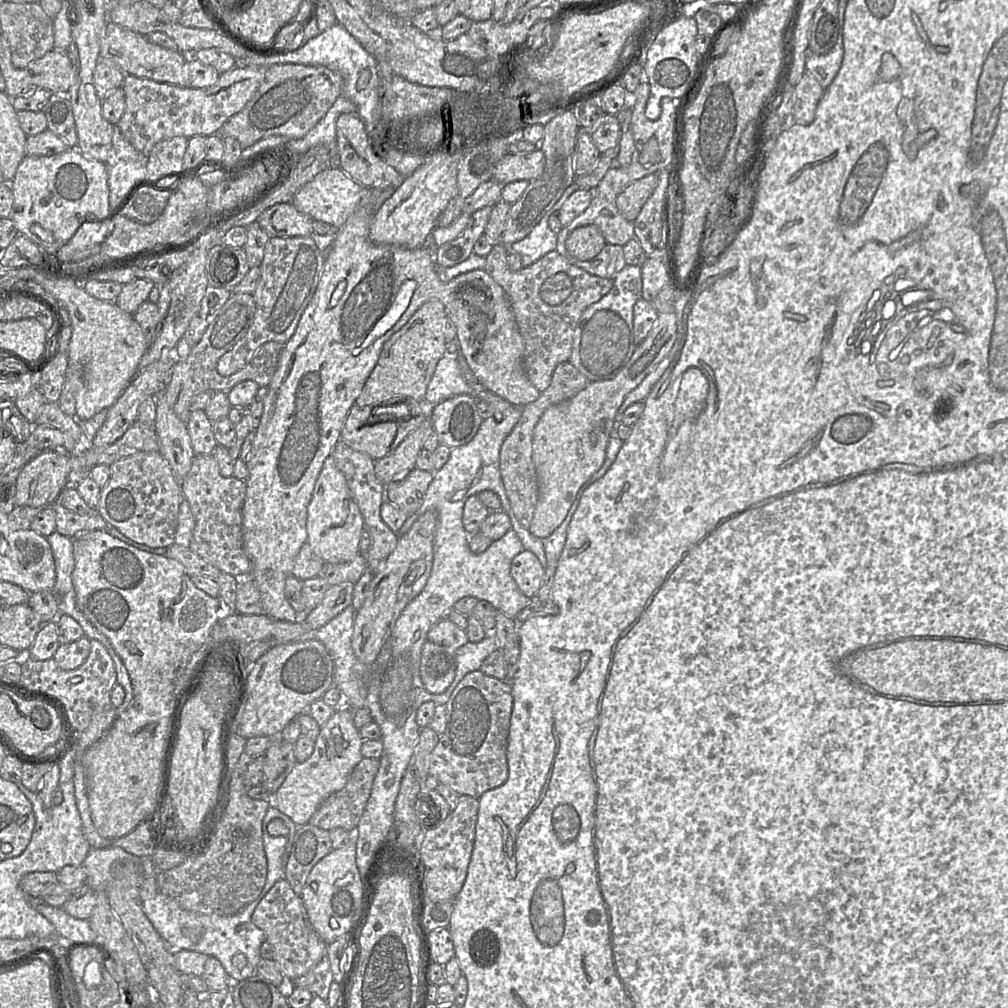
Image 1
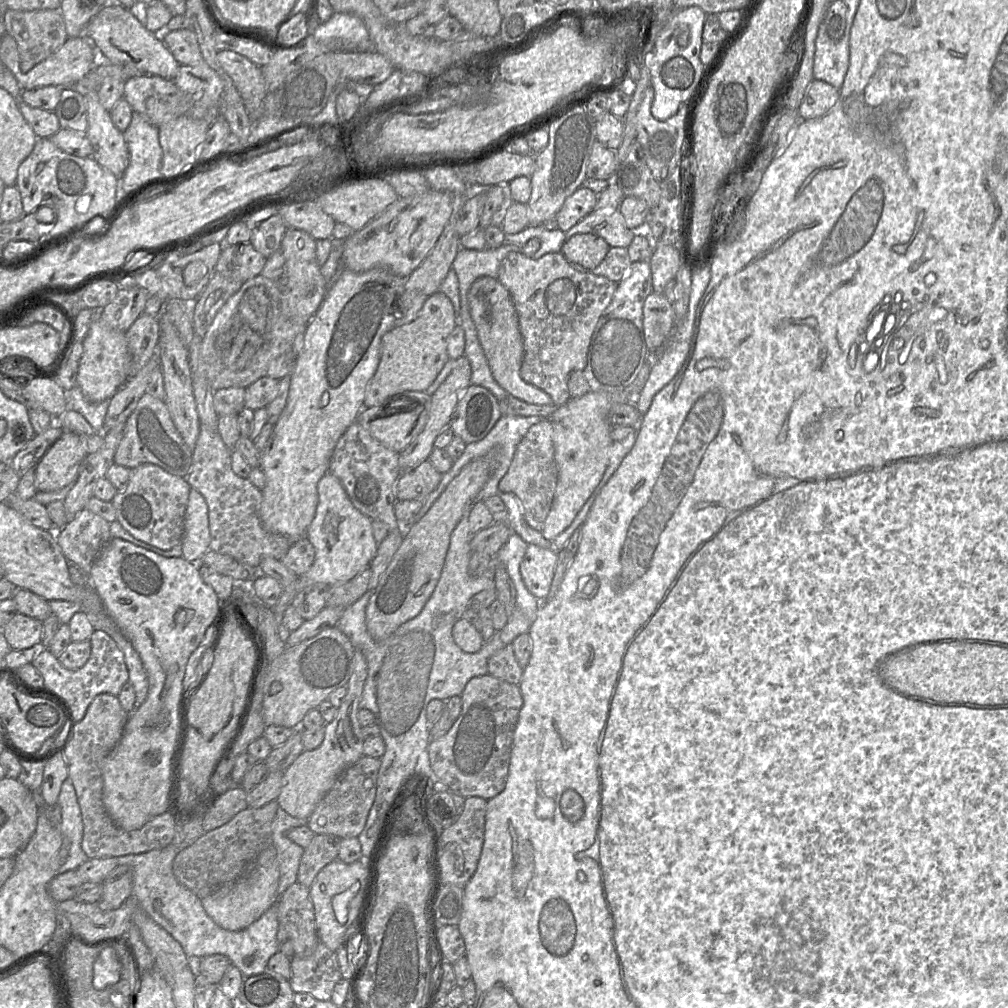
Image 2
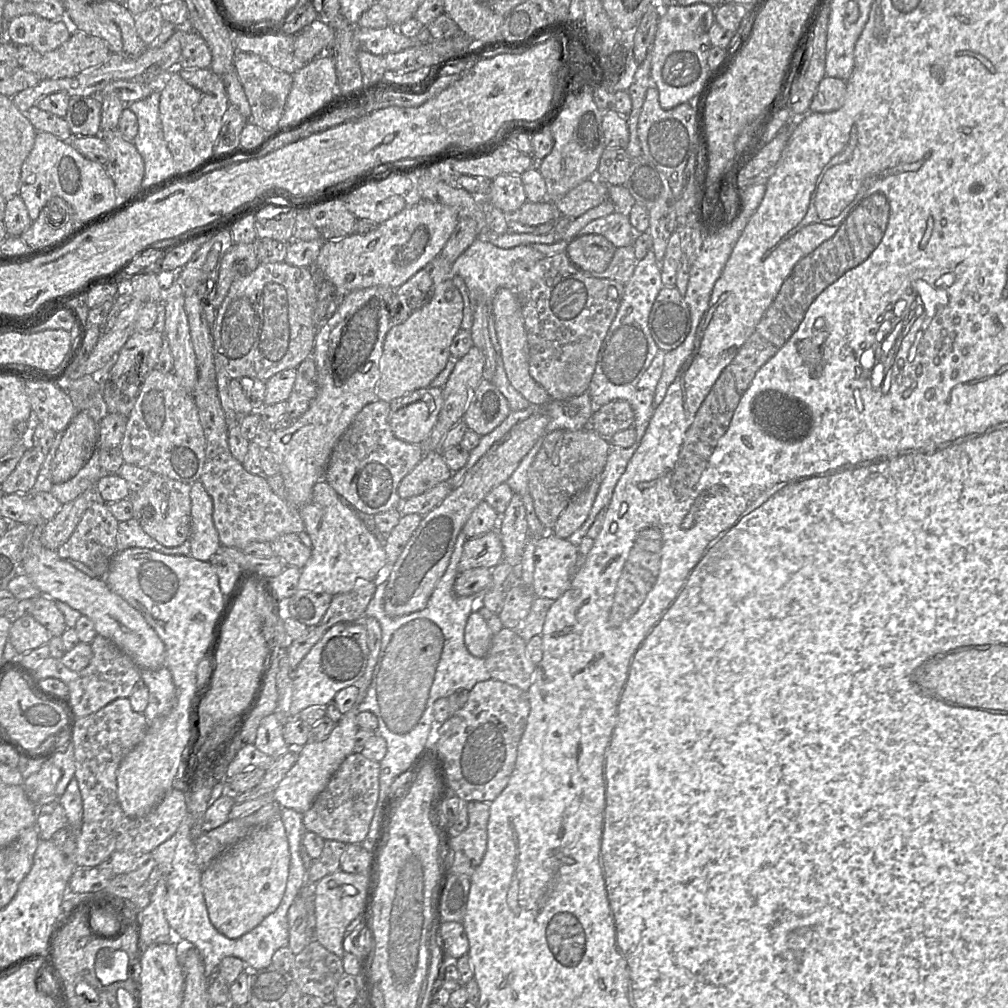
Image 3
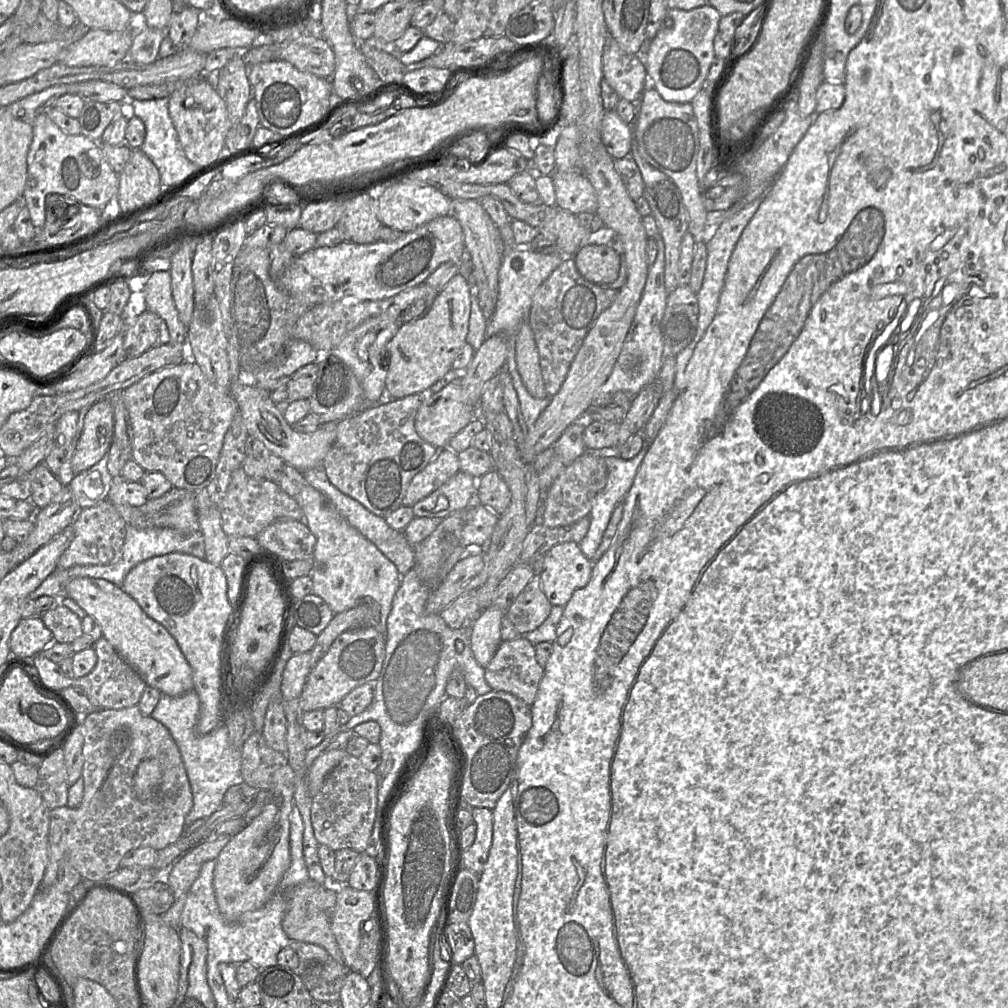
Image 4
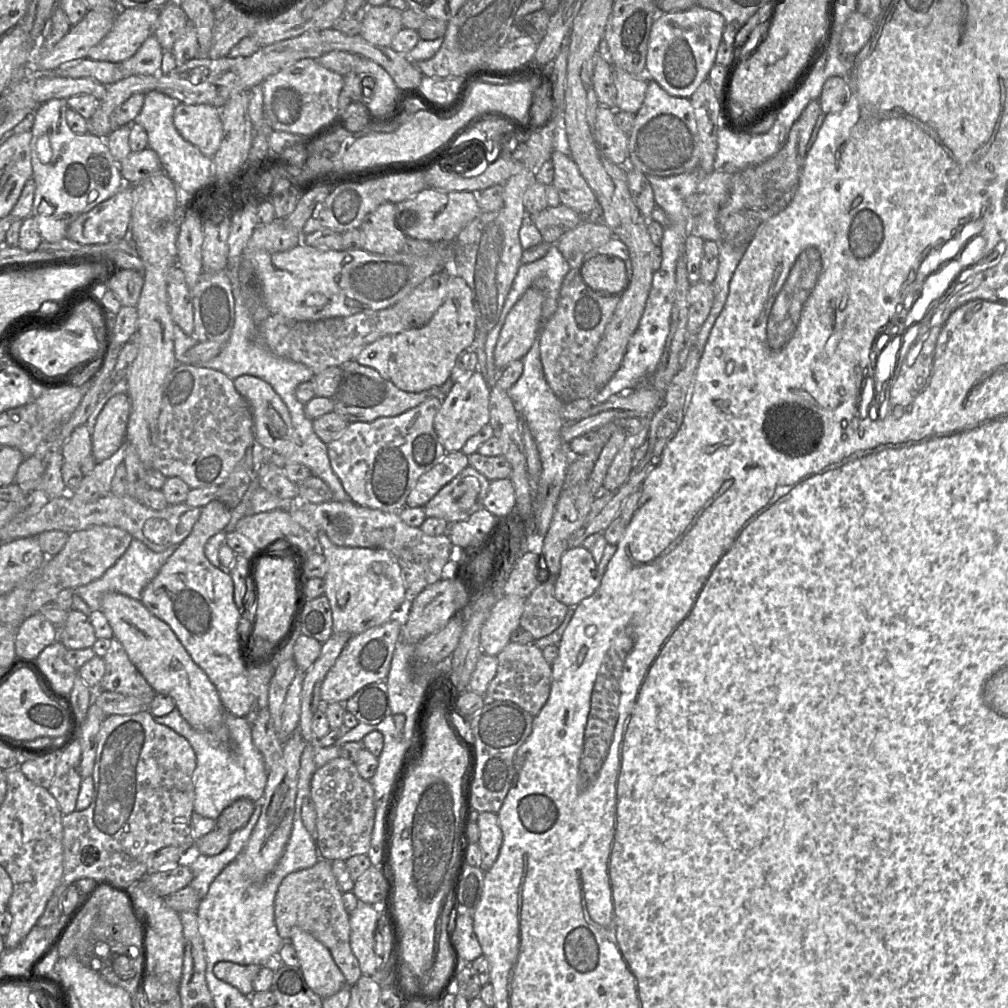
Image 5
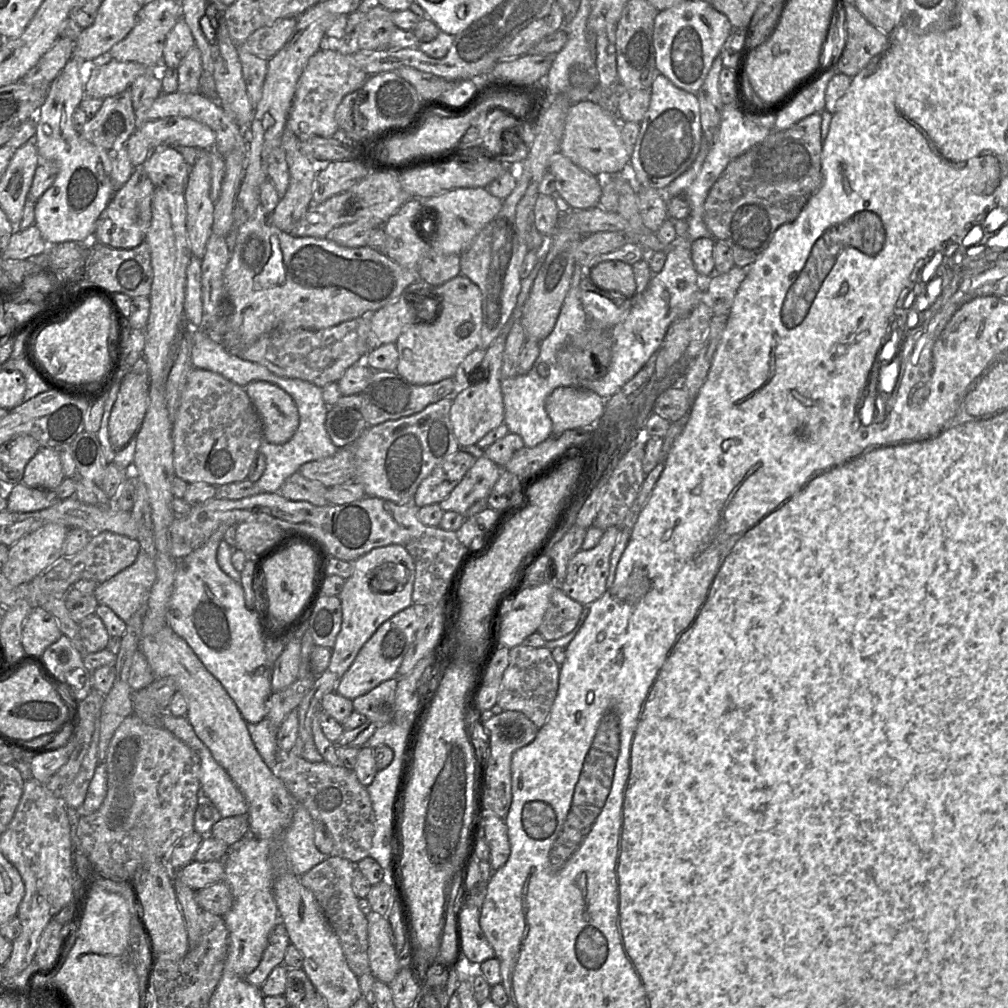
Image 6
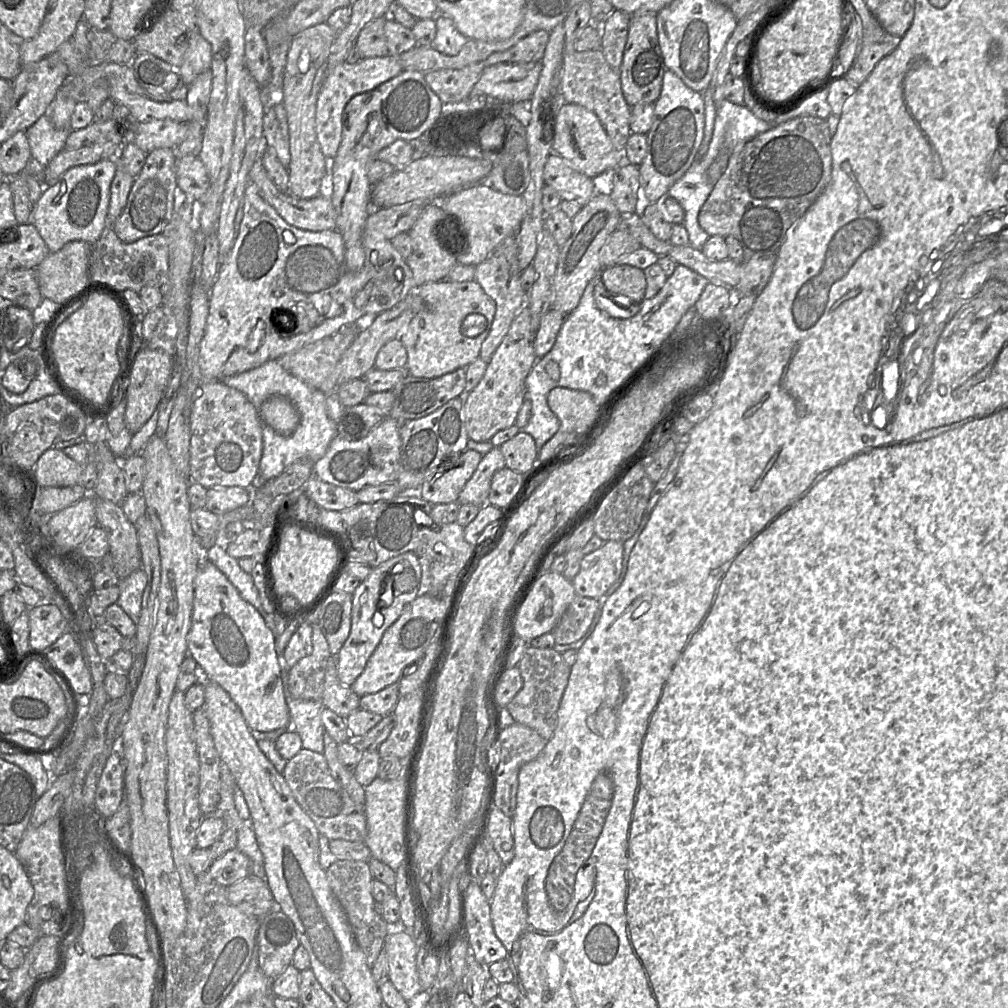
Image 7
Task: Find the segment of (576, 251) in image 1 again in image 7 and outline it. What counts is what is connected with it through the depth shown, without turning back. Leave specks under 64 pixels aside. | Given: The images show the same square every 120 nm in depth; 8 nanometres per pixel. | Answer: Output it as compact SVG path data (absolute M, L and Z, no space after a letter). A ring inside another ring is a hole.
M624 264L603 267L600 279L606 289L614 296L628 299L629 307L633 303L641 305L645 300L647 283L642 269Z

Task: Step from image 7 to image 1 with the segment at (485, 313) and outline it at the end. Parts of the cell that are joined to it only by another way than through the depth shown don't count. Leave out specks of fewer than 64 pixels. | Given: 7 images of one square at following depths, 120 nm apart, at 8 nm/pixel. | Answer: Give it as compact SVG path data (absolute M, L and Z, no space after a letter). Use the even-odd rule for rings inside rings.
M432 299L424 303L409 321L384 343L378 362L355 405L376 407L393 400L412 408L411 403L406 400L423 401L436 365L447 351L444 337L447 316L445 306L439 300Z

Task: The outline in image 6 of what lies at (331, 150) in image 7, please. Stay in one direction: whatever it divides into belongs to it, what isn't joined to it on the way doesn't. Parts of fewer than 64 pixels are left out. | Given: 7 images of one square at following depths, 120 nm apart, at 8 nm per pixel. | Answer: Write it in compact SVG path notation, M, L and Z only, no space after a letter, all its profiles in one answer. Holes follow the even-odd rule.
M322 49L316 52L307 62L296 86L295 95L286 122L300 140L319 136L331 138L339 135L335 118L342 99L349 93L359 90L369 75L352 65L349 55L337 49Z

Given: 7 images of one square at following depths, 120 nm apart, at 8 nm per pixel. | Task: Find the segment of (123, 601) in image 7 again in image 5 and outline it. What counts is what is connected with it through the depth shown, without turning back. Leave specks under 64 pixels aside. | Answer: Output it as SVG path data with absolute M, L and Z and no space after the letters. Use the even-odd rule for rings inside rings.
M132 538L128 549L113 566L111 566L99 579L75 588L74 594L81 597L91 611L100 610L101 599L106 593L120 593L135 600L140 600L145 587L156 577L161 567L166 563L178 546L179 545L172 545L163 552L154 552L140 540Z

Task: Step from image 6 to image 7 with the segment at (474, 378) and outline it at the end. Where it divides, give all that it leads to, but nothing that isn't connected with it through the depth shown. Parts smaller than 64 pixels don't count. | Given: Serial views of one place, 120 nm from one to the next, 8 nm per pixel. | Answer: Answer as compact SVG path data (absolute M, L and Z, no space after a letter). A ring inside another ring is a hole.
M523 306L487 363L482 379L462 398L469 439L490 441L498 431L515 425L518 412L526 400L525 379L538 359L534 351L534 336L531 312L527 306Z

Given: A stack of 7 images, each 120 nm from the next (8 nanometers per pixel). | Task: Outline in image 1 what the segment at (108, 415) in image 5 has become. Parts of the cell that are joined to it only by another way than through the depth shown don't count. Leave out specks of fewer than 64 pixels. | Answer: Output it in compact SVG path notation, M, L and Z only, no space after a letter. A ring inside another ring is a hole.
M43 451L21 469L15 483L15 506L46 508L52 506L61 492L70 485L71 455L62 451Z

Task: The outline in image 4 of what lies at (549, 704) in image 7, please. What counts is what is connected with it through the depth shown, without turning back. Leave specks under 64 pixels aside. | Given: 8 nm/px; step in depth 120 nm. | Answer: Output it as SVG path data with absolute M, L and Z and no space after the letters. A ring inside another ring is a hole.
M521 636L514 640L502 641L492 660L485 667L485 679L495 691L510 693L531 706L537 696L544 667L536 660L535 645Z

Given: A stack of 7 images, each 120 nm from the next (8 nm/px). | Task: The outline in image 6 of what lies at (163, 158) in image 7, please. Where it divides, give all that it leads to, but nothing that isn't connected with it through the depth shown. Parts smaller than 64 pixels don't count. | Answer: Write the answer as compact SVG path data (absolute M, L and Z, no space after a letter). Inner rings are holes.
M139 166L134 169L129 180L114 192L107 207L96 221L93 239L119 249L132 248L140 245L146 237L152 220L152 198L156 186L148 178L144 169Z

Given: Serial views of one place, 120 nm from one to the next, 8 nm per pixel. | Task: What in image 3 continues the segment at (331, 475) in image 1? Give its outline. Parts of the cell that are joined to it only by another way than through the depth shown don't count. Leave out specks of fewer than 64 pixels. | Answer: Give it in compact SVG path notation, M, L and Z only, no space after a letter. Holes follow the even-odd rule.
M320 480L314 485L310 502L298 509L304 522L305 531L313 545L310 559L301 569L297 586L299 591L325 592L335 596L350 592L361 581L374 581L379 570L387 564L383 541L326 480Z

